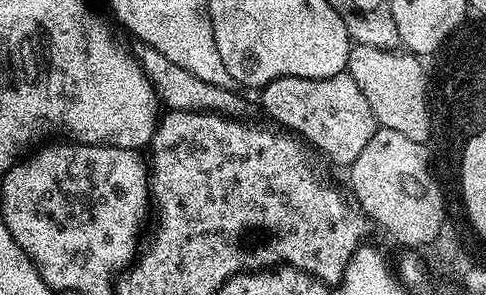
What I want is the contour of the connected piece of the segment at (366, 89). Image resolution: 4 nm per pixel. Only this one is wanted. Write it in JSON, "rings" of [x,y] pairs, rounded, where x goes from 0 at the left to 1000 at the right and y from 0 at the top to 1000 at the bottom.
{"rings":[[[728,149],[716,183],[712,241],[733,264],[733,292],[741,292],[749,332],[757,332],[757,359],[765,359],[765,386],[784,431],[815,441],[848,468],[848,481],[877,488],[885,458],[879,451],[870,315],[881,302],[881,281],[866,214],[870,207],[850,176]]]}

